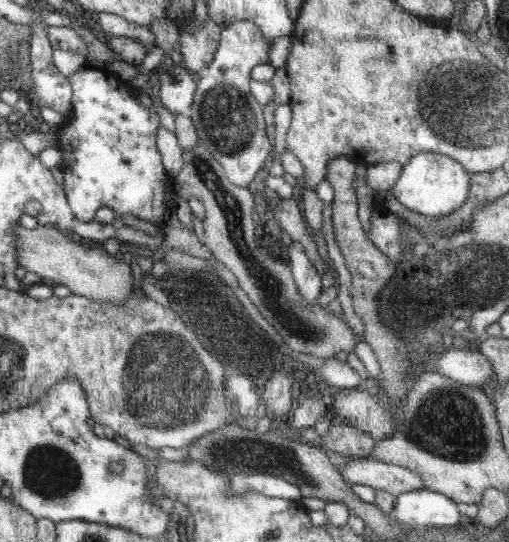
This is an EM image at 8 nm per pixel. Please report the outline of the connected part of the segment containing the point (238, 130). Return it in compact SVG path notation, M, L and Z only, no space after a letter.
M248 20L236 22L221 31L221 43L216 57L195 76L197 88L188 113L195 123L201 143L225 169L227 178L240 187L246 187L266 158L274 154L274 146L266 134L263 106L252 95L251 71L257 65L269 63L269 49L274 43L266 41L260 28Z

